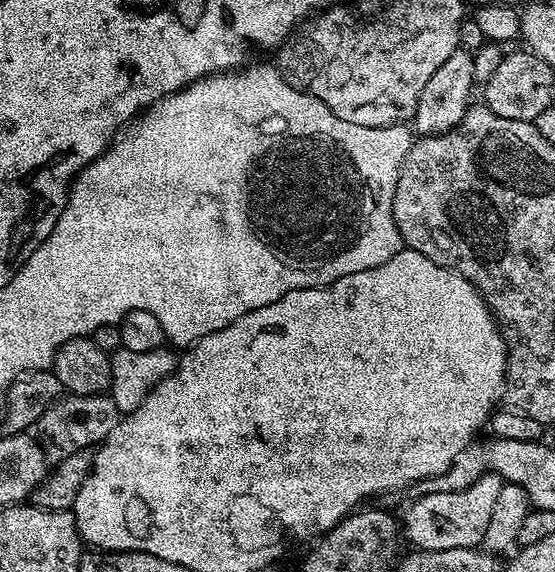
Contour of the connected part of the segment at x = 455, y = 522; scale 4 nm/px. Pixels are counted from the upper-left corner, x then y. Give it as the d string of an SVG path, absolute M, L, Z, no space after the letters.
M485 473L481 479L474 481L461 491L432 491L428 495L419 496L416 504L408 511L408 516L403 516L402 531L412 542L413 548L421 551L441 551L442 549L458 549L459 547L479 548L483 541L483 535L486 533L486 527L490 524L490 517L494 512L494 501L498 498L498 493L502 492L505 485L499 475L489 475Z

